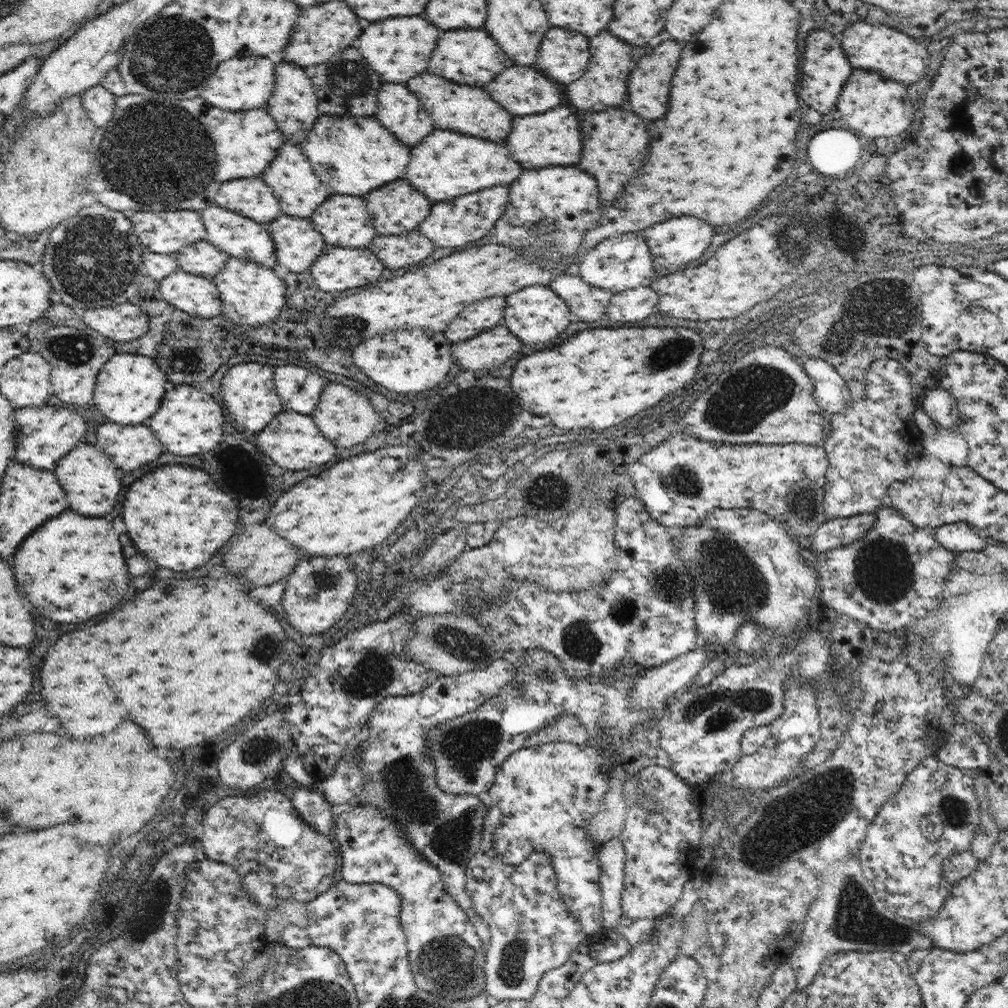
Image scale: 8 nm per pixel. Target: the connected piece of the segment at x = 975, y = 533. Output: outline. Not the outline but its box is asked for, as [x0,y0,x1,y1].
[933,523,992,551]

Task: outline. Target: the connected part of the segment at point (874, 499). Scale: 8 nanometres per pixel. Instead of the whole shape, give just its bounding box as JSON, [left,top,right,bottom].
[813,357,928,519]

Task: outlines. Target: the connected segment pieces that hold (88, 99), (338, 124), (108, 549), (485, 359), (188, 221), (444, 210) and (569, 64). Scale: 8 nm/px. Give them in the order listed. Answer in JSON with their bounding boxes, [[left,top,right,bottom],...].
[[82,83,117,128],[300,113,410,196],[14,512,128,622],[454,326,520,370],[129,210,207,256],[418,186,508,248],[538,28,590,82]]

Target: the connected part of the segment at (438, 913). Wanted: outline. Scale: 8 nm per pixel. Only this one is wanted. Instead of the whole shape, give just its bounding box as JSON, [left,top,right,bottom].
[334,805,485,1000]

